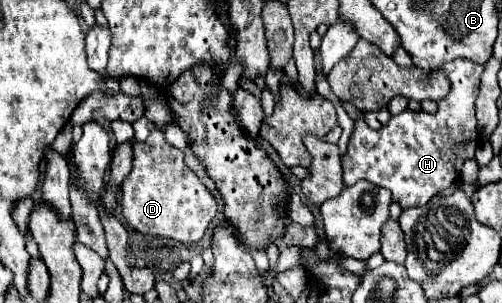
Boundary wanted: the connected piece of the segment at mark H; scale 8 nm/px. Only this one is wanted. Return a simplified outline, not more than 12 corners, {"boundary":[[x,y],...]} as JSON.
{"boundary":[[483,65],[441,67],[435,115],[355,121],[343,183],[423,207],[475,155]]}

